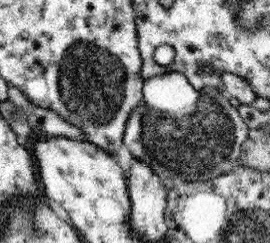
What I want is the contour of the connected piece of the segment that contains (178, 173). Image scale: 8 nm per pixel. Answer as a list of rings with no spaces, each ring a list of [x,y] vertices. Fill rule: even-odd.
[[[205,86],[199,90],[199,102],[195,116],[167,118],[161,116],[159,128],[155,124],[155,108],[147,104],[137,107],[128,121],[123,134],[124,144],[133,158],[147,163],[161,178],[176,181],[205,182],[231,172],[238,164],[242,147],[249,136],[249,127],[240,116],[238,108],[233,108],[229,98],[225,98],[218,88]]]

